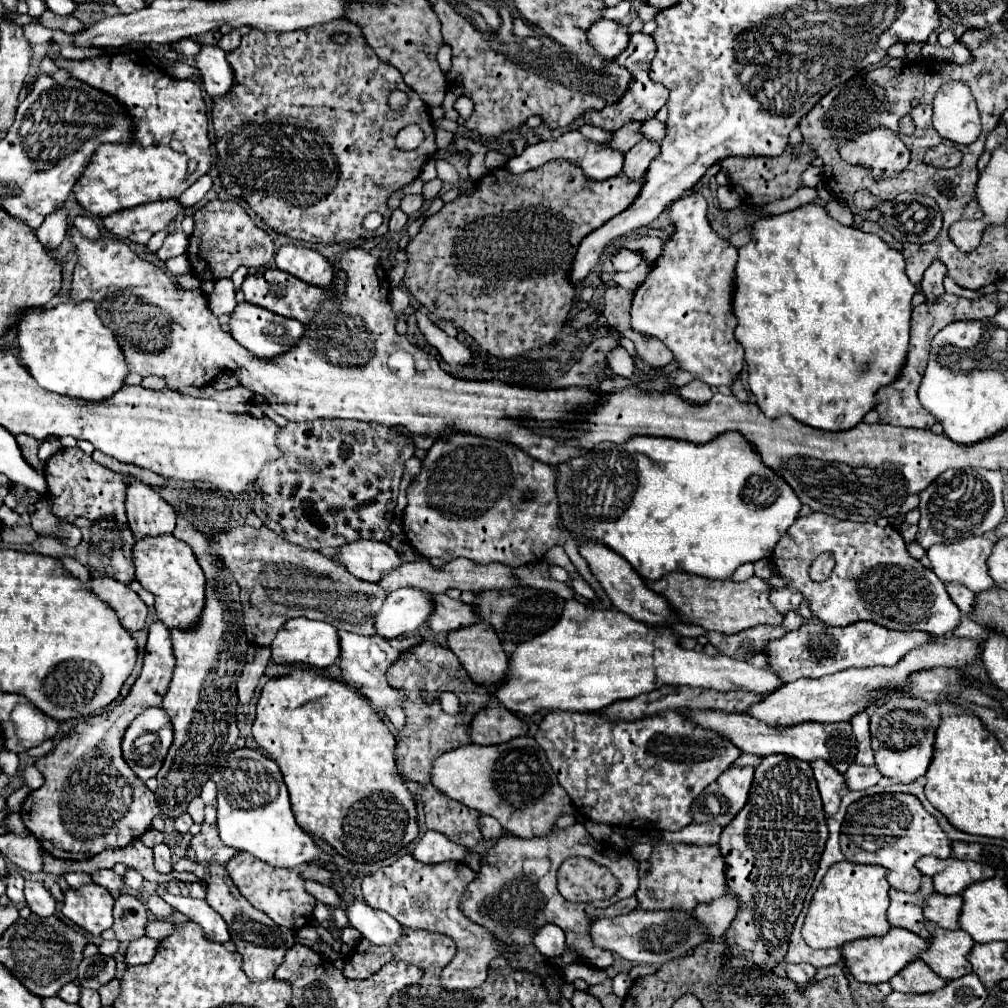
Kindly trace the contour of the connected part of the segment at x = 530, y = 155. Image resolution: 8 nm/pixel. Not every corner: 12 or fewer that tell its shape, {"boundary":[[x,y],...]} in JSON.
{"boundary":[[580,132],[524,148],[506,162],[522,174],[566,158],[588,178],[622,172],[624,154]]}

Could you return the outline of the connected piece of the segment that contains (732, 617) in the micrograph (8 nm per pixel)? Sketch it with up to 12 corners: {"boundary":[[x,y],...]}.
{"boundary":[[670,572],[648,588],[686,624],[780,626],[770,584]]}

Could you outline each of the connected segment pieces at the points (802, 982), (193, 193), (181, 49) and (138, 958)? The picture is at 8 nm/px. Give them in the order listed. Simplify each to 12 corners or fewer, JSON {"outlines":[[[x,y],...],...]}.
{"outlines":[[[784,964],[786,976],[798,986],[814,978],[816,968],[810,964]],[[202,176],[178,198],[186,208],[198,204],[212,188]],[[182,40],[172,44],[170,50],[196,56],[200,44],[194,40]],[[134,940],[124,956],[126,966],[148,964],[158,940]]]}

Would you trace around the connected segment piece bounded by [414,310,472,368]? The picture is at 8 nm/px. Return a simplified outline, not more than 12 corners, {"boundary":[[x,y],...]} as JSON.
{"boundary":[[414,312],[418,328],[444,362],[472,364],[470,350],[450,338],[426,314]]}

